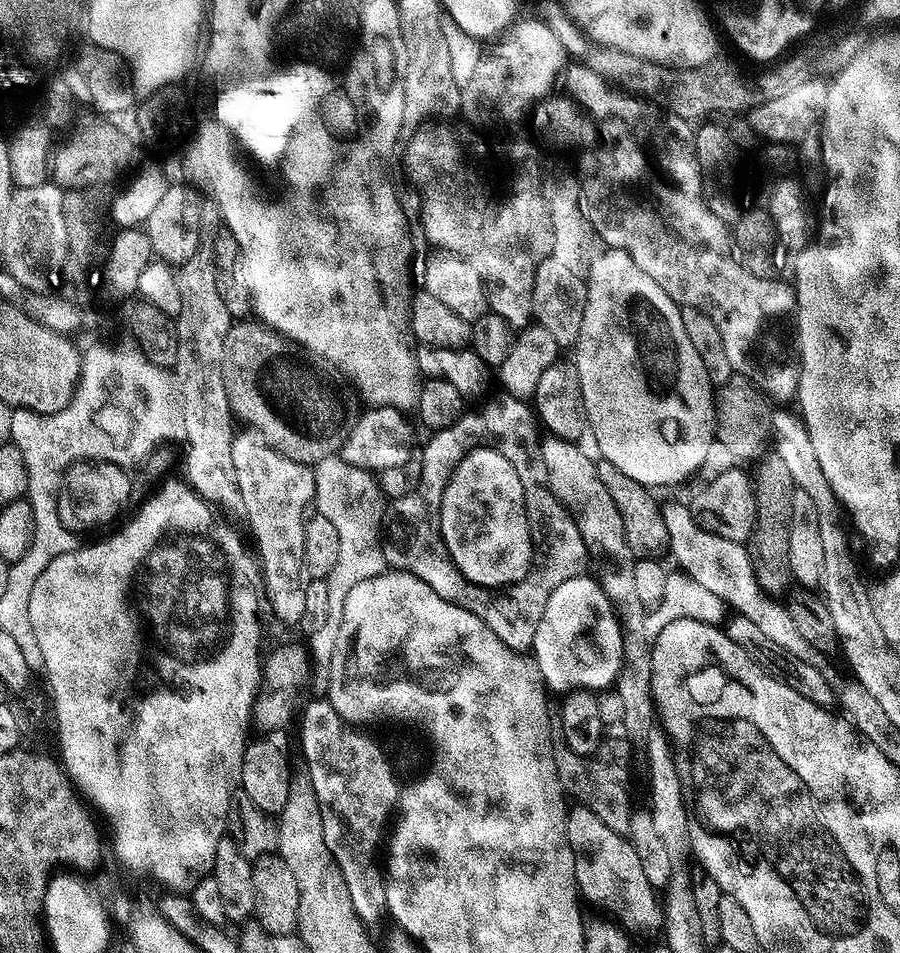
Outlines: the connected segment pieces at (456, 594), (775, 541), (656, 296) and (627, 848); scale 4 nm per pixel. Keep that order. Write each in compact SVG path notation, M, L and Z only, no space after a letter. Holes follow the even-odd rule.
M443 487L436 490L426 488L424 496L415 496L411 492L387 505L384 525L378 528L378 543L385 565L398 572L414 574L414 578L426 582L438 598L446 598L446 602L454 602L454 606L462 606L462 610L470 610L470 614L478 614L478 618L482 618L482 622L486 622L486 626L490 626L506 646L521 654L527 653L534 642L534 630L550 594L554 594L562 582L585 575L590 564L588 547L568 544L568 532L560 528L560 544L535 545L531 568L523 581L499 594L488 591L465 580L447 552L437 524L437 505L442 497Z
M768 450L755 461L756 524L746 541L748 557L754 566L758 586L773 598L780 598L790 585L790 526L792 525L792 493L794 485L782 458ZM760 460L760 461L759 461Z
M604 250L595 259L594 265L590 268L586 277L586 306L582 314L582 326L574 345L574 363L578 382L582 390L582 402L584 403L584 418L587 431L592 432L592 440L596 443L599 459L610 462L610 466L618 466L626 478L634 478L634 482L643 484L649 490L664 488L667 484L680 484L683 480L688 480L704 463L708 460L708 451L714 445L714 433L716 430L716 401L714 399L713 385L708 382L706 368L702 366L702 358L698 358L698 350L686 338L686 330L682 326L681 307L674 303L670 294L654 282L647 274L642 274L639 266L634 266L634 262L624 252L619 250Z
M572 806L567 809L566 815L568 817L566 838L574 858L574 874L579 895L583 899L585 896L594 907L601 908L605 912L601 913L615 921L625 933L648 932L651 928L659 929L662 924L662 904L658 899L657 889L647 880L642 862L635 853L629 837L624 834L619 836L616 828L606 826L606 822L602 822L602 818L598 818L598 814L594 814L589 808Z

